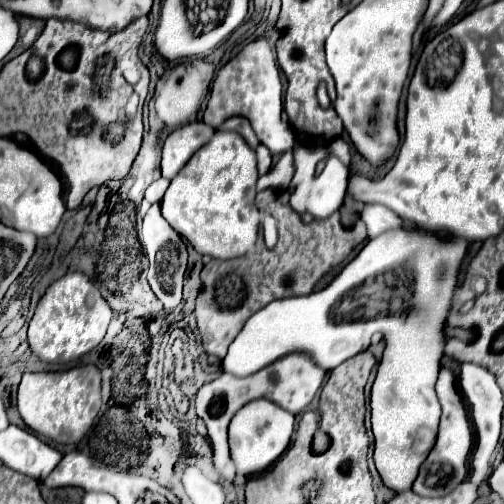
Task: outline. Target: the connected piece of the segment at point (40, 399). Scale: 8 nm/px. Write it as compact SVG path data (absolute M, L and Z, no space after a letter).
M93 364L75 366L65 372L39 372L23 374L17 394L17 408L23 422L61 444L79 442L93 426L101 408L101 374Z

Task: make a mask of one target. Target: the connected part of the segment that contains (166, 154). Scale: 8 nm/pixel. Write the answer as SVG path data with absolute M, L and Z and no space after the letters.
M191 122L183 128L173 130L163 146L163 178L173 180L179 174L179 170L189 162L189 158L213 138L213 134L215 128L207 126L205 122Z

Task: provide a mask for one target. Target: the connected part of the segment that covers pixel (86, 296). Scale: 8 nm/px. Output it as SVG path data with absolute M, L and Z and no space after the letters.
M71 272L53 282L39 300L29 324L29 346L43 362L69 364L91 352L105 336L111 322L111 308L89 276Z

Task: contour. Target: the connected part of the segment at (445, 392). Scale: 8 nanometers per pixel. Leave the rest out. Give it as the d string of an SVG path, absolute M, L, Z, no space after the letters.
M449 368L439 370L435 390L437 390L439 402L443 406L439 436L437 436L437 442L435 442L431 454L421 464L419 476L413 484L413 492L419 494L419 496L427 496L427 498L447 496L449 492L453 492L467 478L467 460L469 460L469 452L471 452L471 446L473 446L473 432L471 432L469 418L467 418L467 410L463 406L463 400L459 396L457 388L455 388L455 376Z

